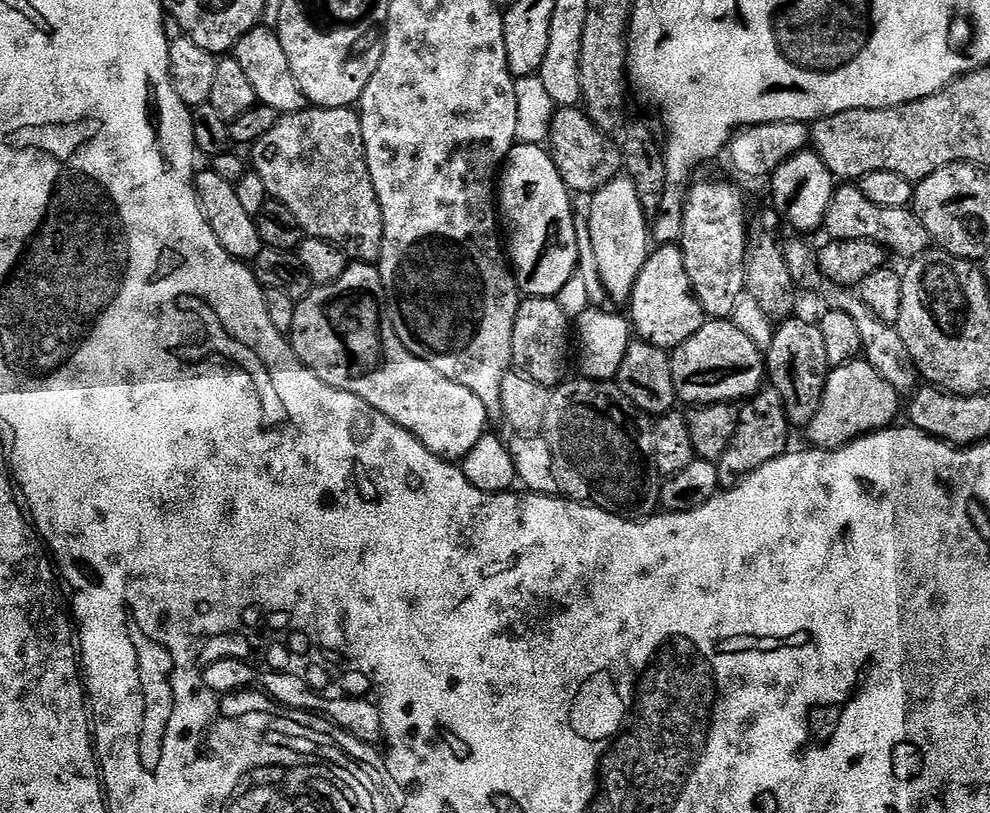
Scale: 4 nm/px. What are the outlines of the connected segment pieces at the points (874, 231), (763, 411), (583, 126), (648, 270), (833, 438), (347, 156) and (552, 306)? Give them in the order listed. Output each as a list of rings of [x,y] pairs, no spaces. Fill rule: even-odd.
[[[840,186],[832,196],[830,206],[826,210],[823,231],[829,232],[833,241],[841,240],[873,240],[888,249],[893,257],[915,258],[929,251],[930,241],[926,226],[917,218],[911,207],[892,209],[890,206],[874,206],[866,194],[862,194],[859,186]]]
[[[761,387],[755,396],[745,399],[740,408],[738,430],[734,430],[734,442],[730,442],[730,446],[726,446],[726,454],[722,454],[722,458],[715,461],[721,489],[734,487],[750,474],[754,474],[754,470],[766,466],[766,462],[774,462],[774,458],[789,451],[788,431],[790,431],[788,415],[775,388]]]
[[[580,106],[560,108],[555,113],[551,123],[550,153],[562,182],[572,194],[599,192],[611,180],[617,179],[624,167],[619,143],[611,135],[600,131],[588,117],[587,111]]]
[[[662,244],[653,247],[648,254],[648,261],[634,282],[630,297],[630,324],[641,341],[652,344],[655,348],[675,350],[682,346],[706,323],[704,307],[692,289],[690,274],[686,274],[686,262],[680,247],[674,244]]]
[[[863,359],[851,360],[849,364],[833,367],[829,371],[822,406],[818,406],[818,414],[814,414],[806,429],[808,440],[812,443],[809,445],[816,450],[840,448],[860,436],[893,427],[899,412],[901,415],[902,396],[894,386]]]
[[[309,106],[300,112],[281,115],[274,130],[251,145],[250,152],[251,167],[258,178],[262,178],[269,197],[275,203],[286,206],[286,210],[298,218],[298,226],[302,226],[305,237],[313,236],[330,242],[356,262],[379,261],[384,237],[384,215],[374,182],[370,178],[359,111]]]
[[[533,296],[531,298],[521,299],[520,309],[518,314],[514,318],[514,338],[512,339],[512,368],[517,372],[524,372],[530,378],[534,378],[534,382],[538,382],[542,386],[546,386],[548,389],[553,389],[558,384],[564,383],[566,377],[569,375],[568,372],[568,360],[570,364],[570,357],[574,352],[574,332],[570,327],[570,318],[562,310],[559,299],[550,296]]]

